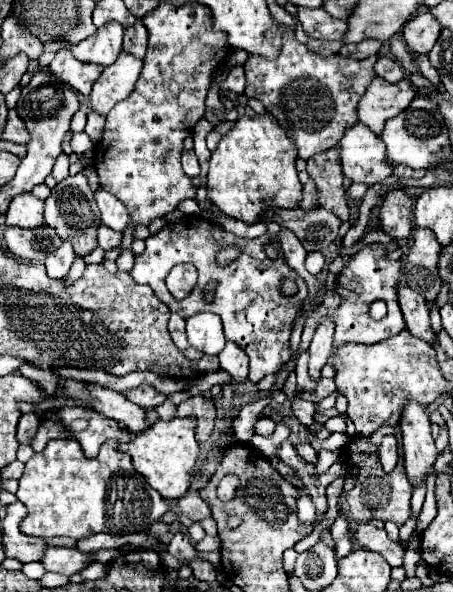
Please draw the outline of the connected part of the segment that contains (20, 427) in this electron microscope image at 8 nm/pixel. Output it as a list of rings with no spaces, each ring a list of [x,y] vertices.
[[[23,414],[19,418],[19,424],[17,424],[17,440],[19,440],[19,444],[29,444],[31,438],[35,436],[35,432],[37,432],[37,426],[39,426],[37,414]]]

